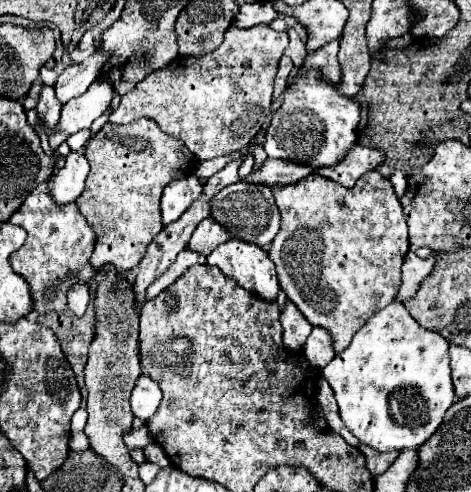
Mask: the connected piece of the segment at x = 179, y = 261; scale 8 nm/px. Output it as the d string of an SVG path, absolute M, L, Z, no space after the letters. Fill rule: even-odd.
M184 250L180 252L180 256L172 262L172 266L156 278L156 282L146 290L148 292L148 298L154 298L158 296L164 288L168 288L176 278L180 278L192 264L202 264L204 262L204 256L202 254L196 254L196 252L190 252L190 250Z

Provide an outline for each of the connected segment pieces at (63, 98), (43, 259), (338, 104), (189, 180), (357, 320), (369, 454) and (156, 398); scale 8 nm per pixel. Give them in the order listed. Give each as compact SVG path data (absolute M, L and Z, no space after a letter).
M96 48L86 60L82 60L80 64L68 66L58 82L56 82L56 96L62 104L66 104L70 98L76 98L80 94L86 92L86 88L100 76L100 70L104 68L104 64L112 60L112 52Z
M42 182L22 202L10 222L24 226L24 230L28 232L24 246L12 254L12 268L32 284L32 298L36 300L34 308L40 314L52 310L64 312L68 308L66 292L76 282L76 278L84 282L92 280L100 272L88 264L88 258L94 250L94 232L90 224L84 220L76 204L68 204L66 208L52 204L46 182Z
M306 70L302 76L290 76L290 86L282 96L282 106L272 114L264 150L270 158L296 160L314 168L334 166L356 142L360 104L354 98L336 92L332 82L322 80L320 70Z
M194 174L186 176L184 180L176 180L176 182L168 184L168 188L164 188L160 200L163 226L178 220L188 210L192 200L196 200L196 196L200 196L200 192L202 192L202 182Z
M376 170L364 174L354 188L344 188L334 180L312 174L296 184L274 190L274 200L280 210L280 232L272 240L268 254L276 264L280 286L312 326L328 330L338 354L372 314L394 302L400 290L402 264L410 246L400 200L394 194L390 178Z
M360 446L360 452L366 456L366 468L372 476L378 476L388 470L388 466L398 458L400 452L376 452L374 448Z
M142 374L138 380L136 380L136 386L132 390L132 412L134 416L142 418L144 422L156 412L156 408L160 406L160 400L162 400L162 390L160 386L146 374Z

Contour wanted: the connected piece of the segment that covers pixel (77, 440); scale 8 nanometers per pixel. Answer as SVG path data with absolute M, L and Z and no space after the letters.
M84 432L72 434L72 436L70 436L70 448L72 448L72 450L90 450L90 440L86 438Z

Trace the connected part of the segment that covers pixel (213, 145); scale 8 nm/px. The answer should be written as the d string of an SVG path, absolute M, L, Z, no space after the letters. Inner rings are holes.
M230 26L224 42L202 56L178 56L166 68L148 74L120 100L120 106L112 112L112 122L128 124L140 116L152 118L166 134L184 140L192 154L200 160L226 156L244 150L250 140L262 130L272 104L272 82L276 78L278 62L288 46L286 32L274 32L270 26L254 26L250 30Z

